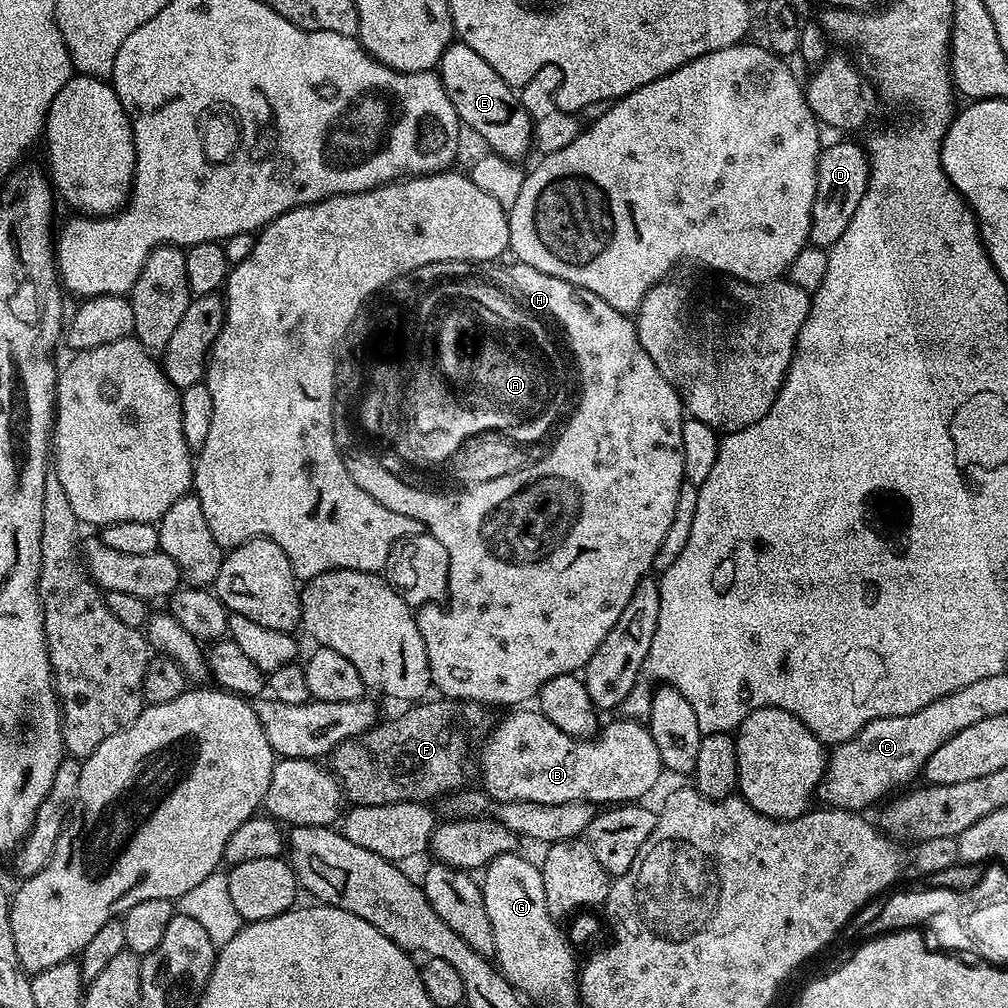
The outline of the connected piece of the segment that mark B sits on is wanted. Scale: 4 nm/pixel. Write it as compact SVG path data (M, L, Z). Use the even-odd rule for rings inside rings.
M512 710L483 737L480 780L496 802L582 802L615 806L643 801L665 771L650 730L640 721L612 720L591 738L571 736L538 710Z

